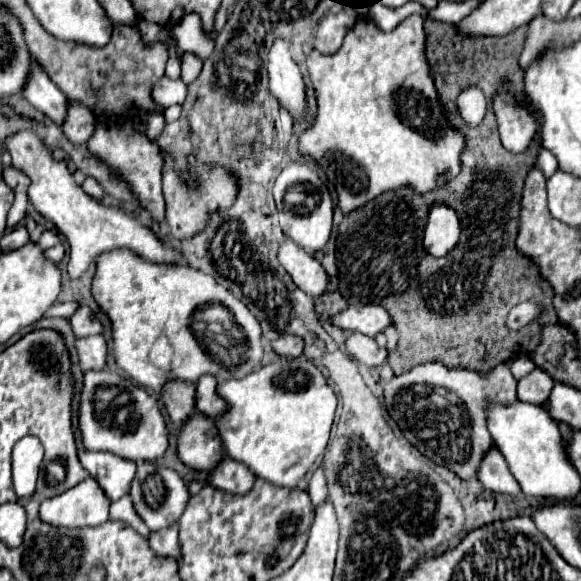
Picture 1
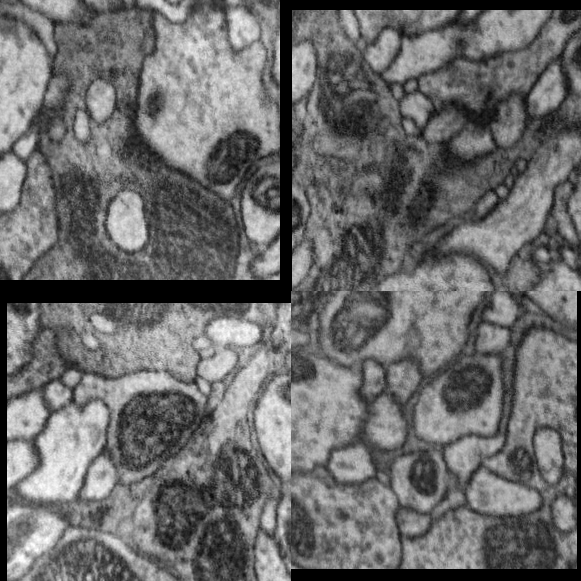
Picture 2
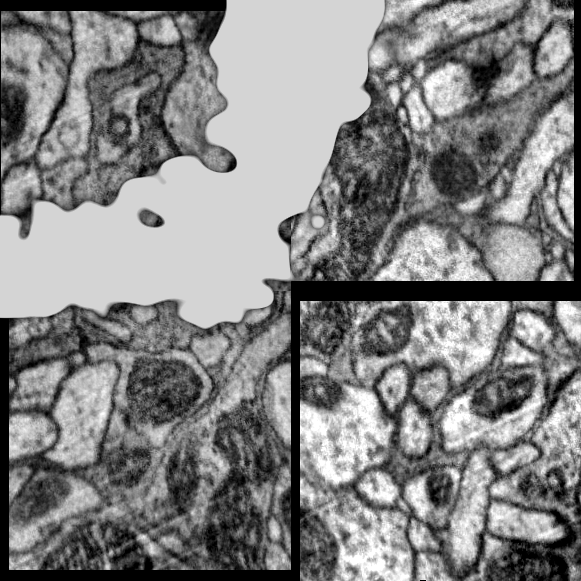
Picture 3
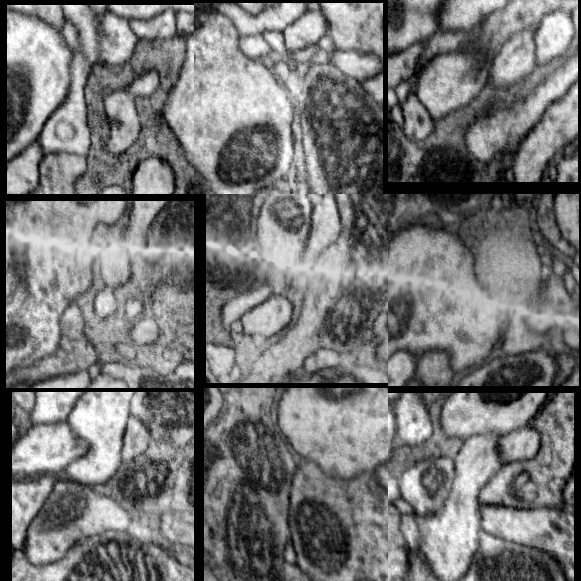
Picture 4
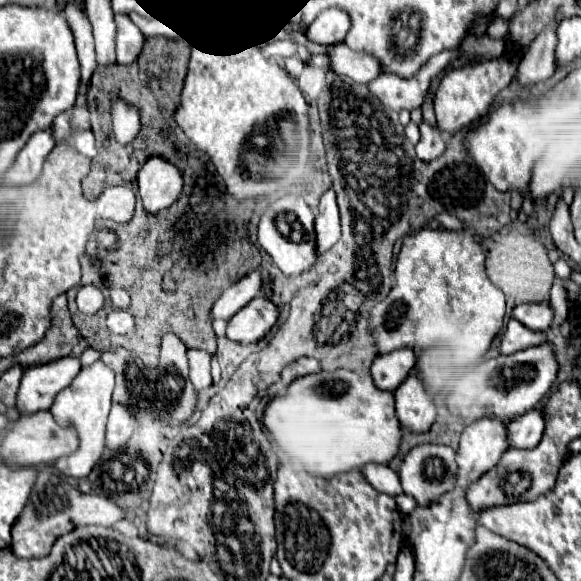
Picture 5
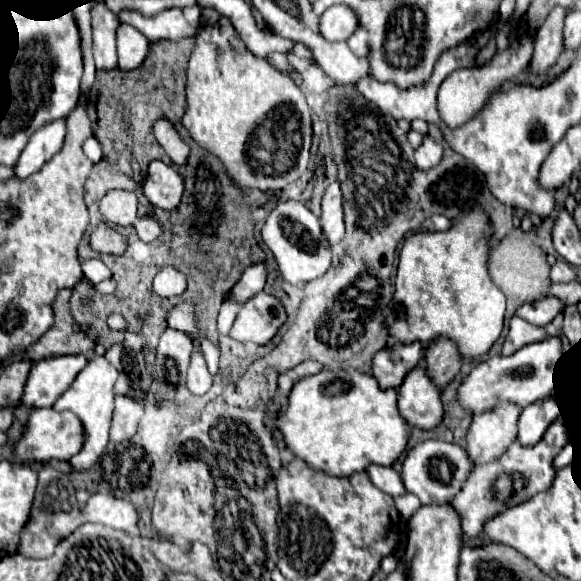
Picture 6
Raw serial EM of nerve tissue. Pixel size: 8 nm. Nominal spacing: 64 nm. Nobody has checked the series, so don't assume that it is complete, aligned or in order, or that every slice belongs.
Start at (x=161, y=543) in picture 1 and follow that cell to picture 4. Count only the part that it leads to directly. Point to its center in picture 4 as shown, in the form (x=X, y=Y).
(x=411, y=534)

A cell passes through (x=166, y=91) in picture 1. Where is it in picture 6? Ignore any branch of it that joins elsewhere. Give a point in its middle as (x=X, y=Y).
(x=427, y=157)

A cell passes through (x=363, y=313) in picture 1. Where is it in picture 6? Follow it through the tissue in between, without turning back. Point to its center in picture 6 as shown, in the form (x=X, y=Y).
(x=257, y=323)

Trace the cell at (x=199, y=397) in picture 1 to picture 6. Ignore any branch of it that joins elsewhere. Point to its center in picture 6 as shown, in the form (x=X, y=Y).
(x=395, y=361)

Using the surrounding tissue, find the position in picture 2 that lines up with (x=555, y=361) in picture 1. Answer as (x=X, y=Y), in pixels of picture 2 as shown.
(x=31, y=373)

